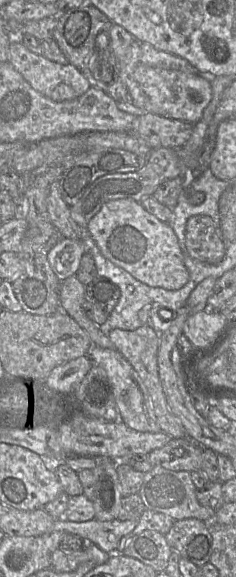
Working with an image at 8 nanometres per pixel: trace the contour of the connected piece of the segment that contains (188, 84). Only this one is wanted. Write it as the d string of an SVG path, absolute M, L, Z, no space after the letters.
M139 65L134 70L134 79L153 105L153 114L184 121L194 125L203 116L212 99L211 77Z

